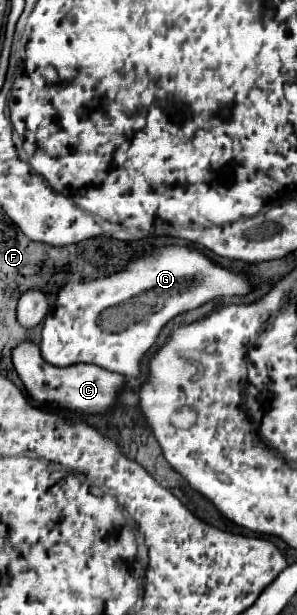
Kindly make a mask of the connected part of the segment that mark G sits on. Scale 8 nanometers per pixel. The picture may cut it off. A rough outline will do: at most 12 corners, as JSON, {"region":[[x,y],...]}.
{"region":[[194,248],[70,282],[42,358],[136,378],[180,312],[250,292]]}

